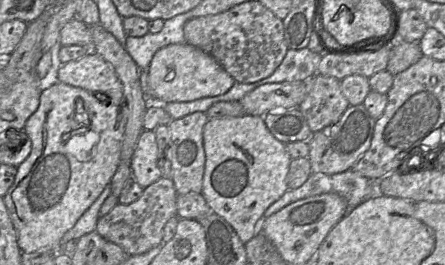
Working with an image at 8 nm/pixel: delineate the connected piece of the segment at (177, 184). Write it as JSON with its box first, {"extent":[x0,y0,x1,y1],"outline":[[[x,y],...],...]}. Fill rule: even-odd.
{"extent":[167,112,208,194],"outline":[[[195,112],[172,120],[168,124],[170,142],[167,147],[167,157],[171,162],[172,181],[177,194],[201,193],[202,191],[205,169],[203,128],[208,119],[206,113]]]}

